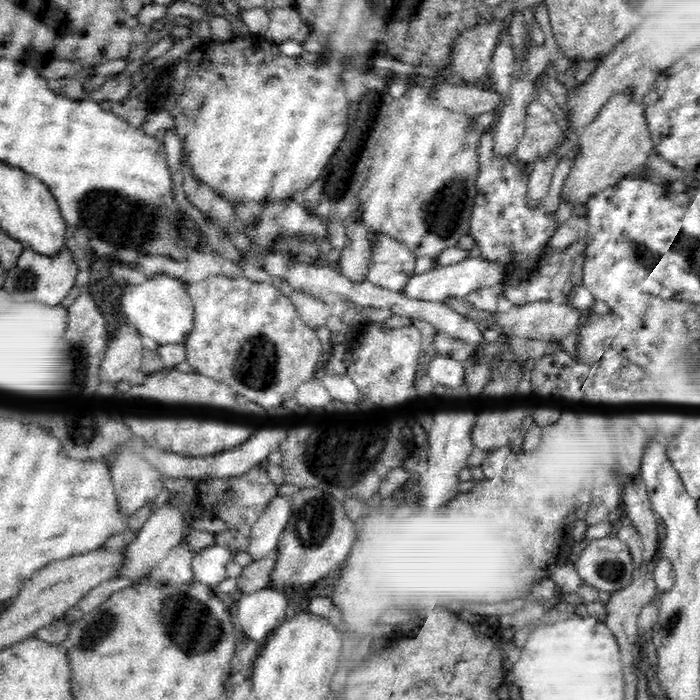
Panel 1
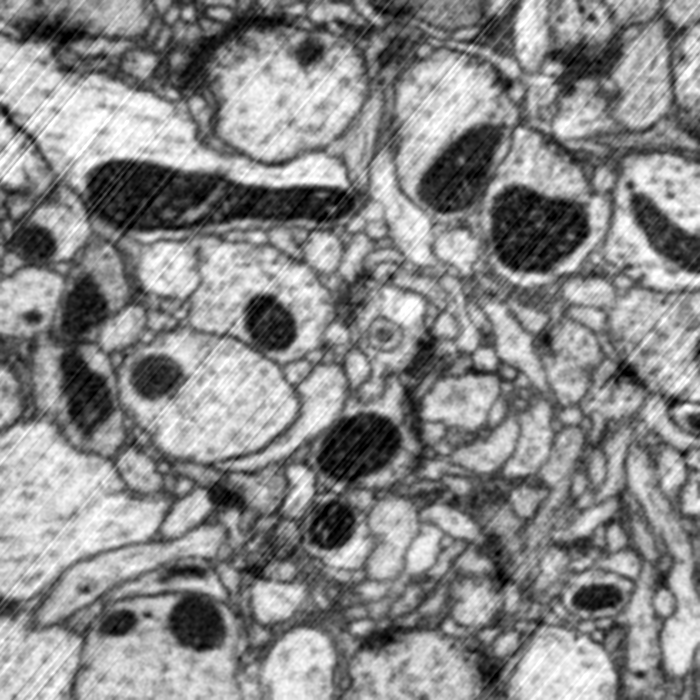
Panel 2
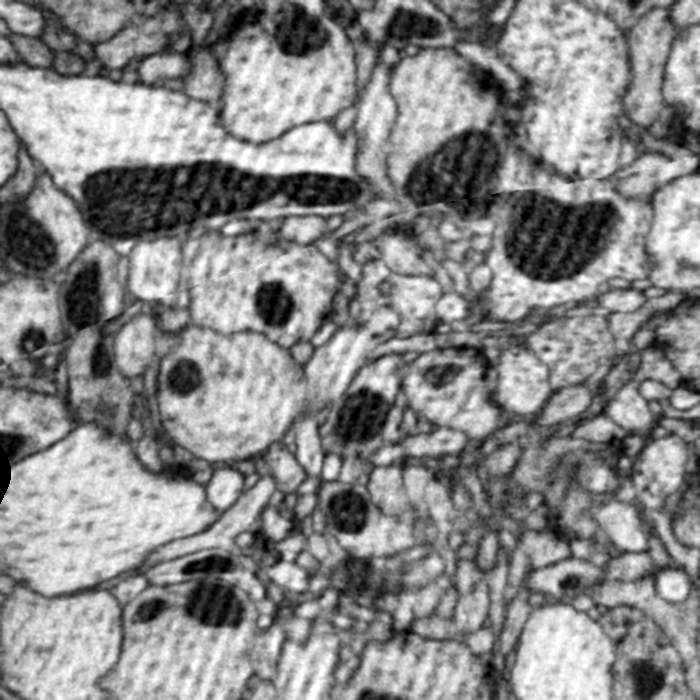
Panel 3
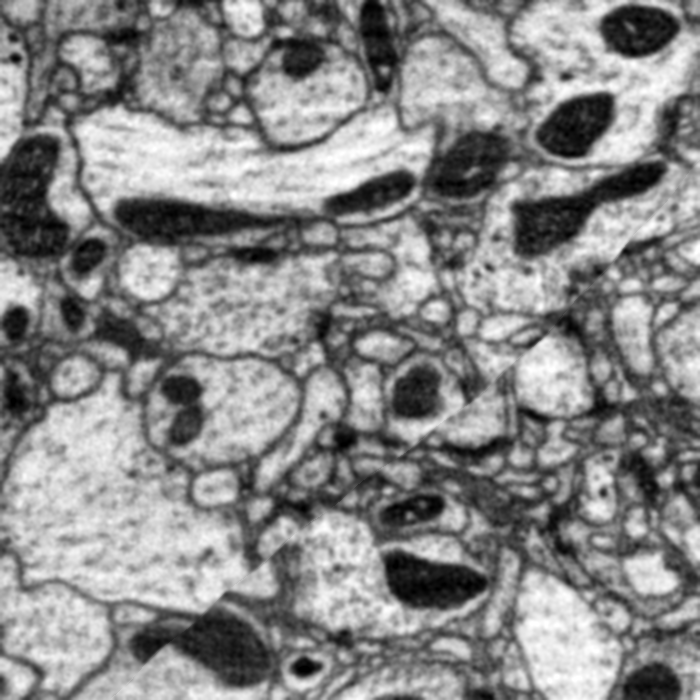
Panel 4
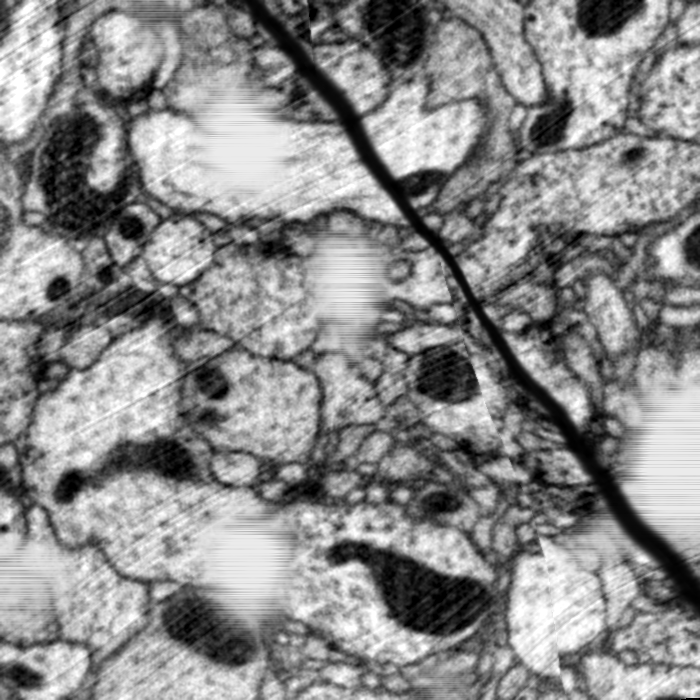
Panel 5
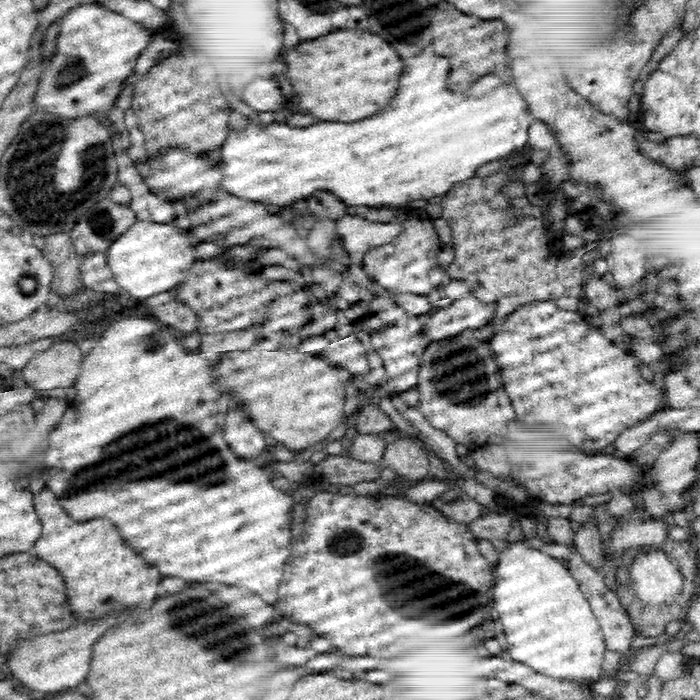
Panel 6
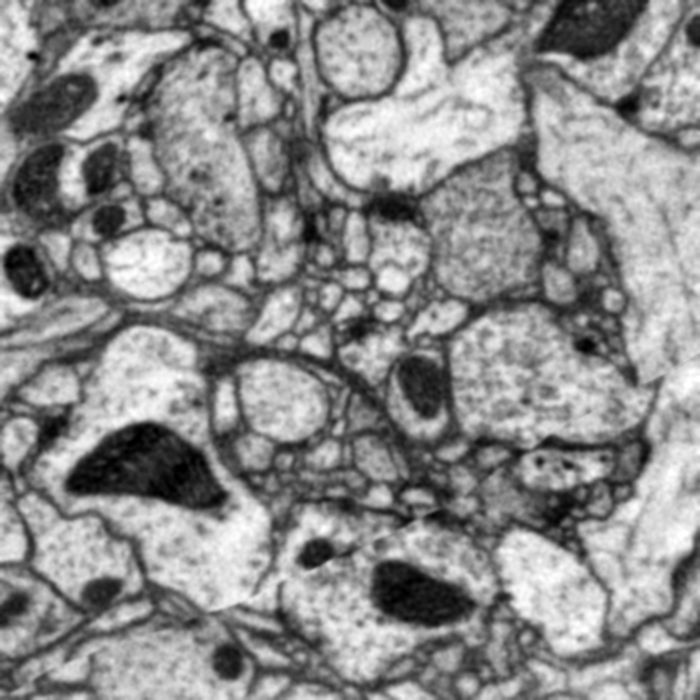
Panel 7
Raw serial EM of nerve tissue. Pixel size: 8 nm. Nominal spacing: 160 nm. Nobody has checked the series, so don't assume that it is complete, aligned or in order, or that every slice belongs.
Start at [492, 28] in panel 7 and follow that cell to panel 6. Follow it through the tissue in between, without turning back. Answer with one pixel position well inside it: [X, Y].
[476, 48]

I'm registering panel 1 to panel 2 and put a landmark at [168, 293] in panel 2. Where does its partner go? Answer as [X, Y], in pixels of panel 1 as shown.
[159, 333]

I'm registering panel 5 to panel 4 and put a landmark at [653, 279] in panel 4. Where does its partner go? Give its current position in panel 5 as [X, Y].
[628, 292]

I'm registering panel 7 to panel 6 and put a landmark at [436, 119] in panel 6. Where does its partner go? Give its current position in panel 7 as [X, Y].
[421, 104]

